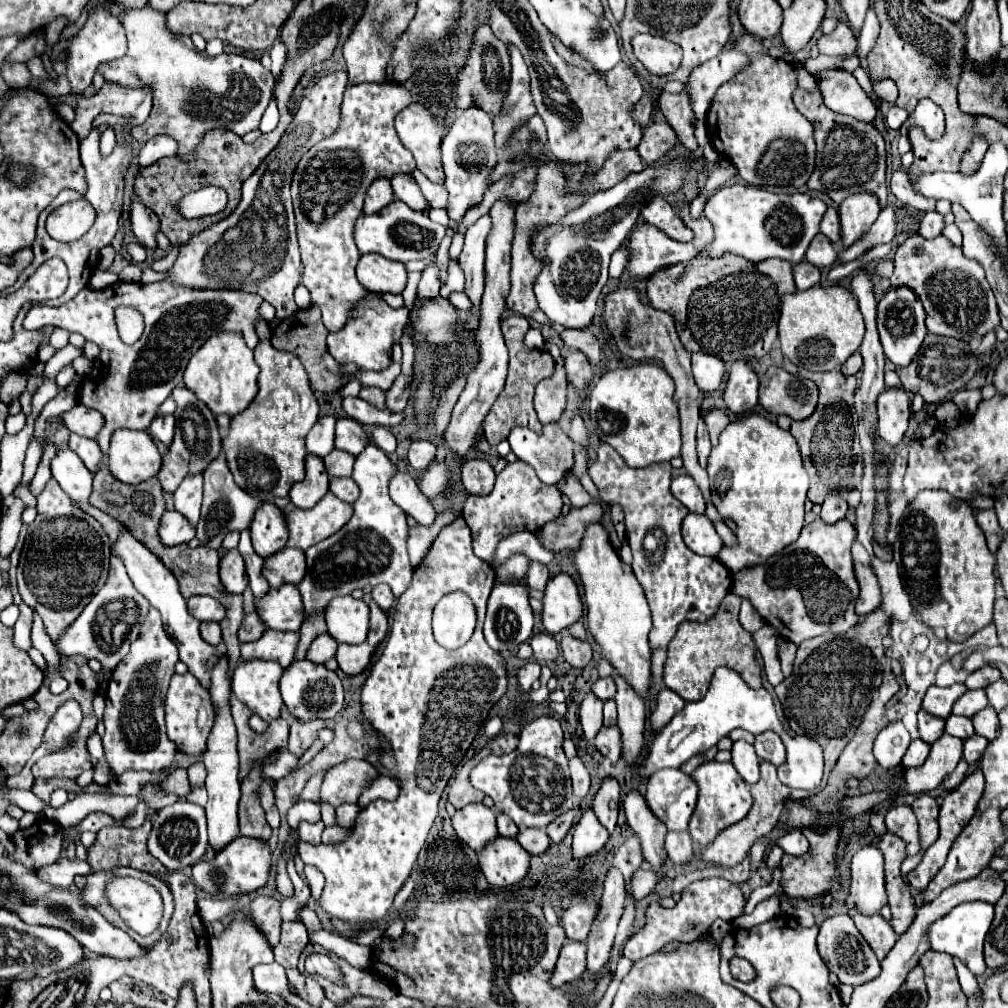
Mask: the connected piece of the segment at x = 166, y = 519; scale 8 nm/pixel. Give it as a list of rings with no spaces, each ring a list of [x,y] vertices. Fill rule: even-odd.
[[[164,512],[162,522],[160,522],[160,538],[166,546],[178,546],[178,544],[186,544],[196,536],[194,526],[190,524],[190,520],[186,520],[180,512]]]

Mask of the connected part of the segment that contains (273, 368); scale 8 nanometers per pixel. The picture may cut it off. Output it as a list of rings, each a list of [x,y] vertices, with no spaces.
[[[260,340],[258,346],[254,348],[254,356],[260,366],[260,376],[258,376],[260,390],[258,390],[256,398],[250,402],[250,406],[232,418],[230,434],[222,440],[222,448],[228,458],[228,466],[230,466],[230,472],[236,480],[236,484],[244,492],[250,492],[250,496],[254,496],[262,502],[268,502],[278,496],[288,496],[292,484],[296,484],[304,478],[304,458],[306,458],[304,440],[306,440],[306,434],[310,432],[310,428],[318,420],[318,402],[316,402],[314,392],[310,390],[306,370],[294,354],[278,352],[272,348],[272,344],[268,340]]]

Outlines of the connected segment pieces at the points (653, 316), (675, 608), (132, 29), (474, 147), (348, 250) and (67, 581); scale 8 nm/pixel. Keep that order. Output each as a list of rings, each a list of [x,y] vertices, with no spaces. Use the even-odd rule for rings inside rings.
[[[620,286],[610,290],[604,296],[604,306],[602,306],[602,318],[612,334],[618,350],[634,360],[660,360],[660,364],[666,368],[666,372],[672,376],[676,384],[676,400],[680,408],[680,420],[682,420],[682,460],[684,460],[684,470],[694,478],[698,488],[704,494],[706,502],[712,502],[712,492],[708,484],[708,474],[706,470],[700,468],[698,456],[696,456],[696,424],[700,420],[700,390],[694,384],[692,368],[690,368],[690,352],[684,348],[680,342],[680,336],[676,332],[676,322],[668,312],[660,312],[652,308],[650,304],[640,300],[640,292],[634,286]]]
[[[600,442],[598,444],[598,452],[596,452],[596,460],[592,462],[588,474],[594,480],[594,484],[598,486],[600,494],[604,496],[604,502],[616,502],[616,504],[620,504],[620,508],[624,512],[626,540],[628,540],[628,544],[632,548],[632,554],[634,554],[632,570],[634,570],[638,582],[642,584],[646,600],[648,600],[650,610],[652,610],[654,626],[650,630],[650,646],[652,648],[666,646],[672,640],[672,636],[676,634],[678,624],[682,624],[684,620],[706,622],[708,618],[712,618],[716,608],[718,608],[718,604],[722,602],[722,598],[730,590],[732,578],[730,578],[730,572],[722,566],[720,560],[698,556],[684,544],[680,528],[682,528],[682,520],[688,514],[688,508],[682,502],[678,502],[674,498],[674,494],[670,492],[670,482],[672,482],[672,466],[670,466],[670,462],[660,462],[660,464],[646,466],[646,468],[630,468],[618,456],[618,452],[614,452],[614,448],[610,448],[606,442]],[[650,536],[656,538],[656,546],[648,548],[644,544],[646,544],[646,538],[650,538]]]
[[[144,6],[142,10],[126,10],[118,12],[126,34],[128,34],[128,52],[124,58],[100,64],[98,72],[104,76],[104,80],[112,80],[126,86],[142,86],[148,84],[154,88],[154,106],[148,116],[148,120],[142,126],[136,126],[132,130],[134,140],[148,142],[156,134],[168,134],[176,138],[178,142],[178,156],[182,160],[192,160],[194,146],[202,140],[202,136],[208,130],[214,128],[226,128],[236,132],[238,136],[244,136],[250,130],[256,130],[260,126],[260,118],[272,98],[274,92],[274,78],[272,74],[260,64],[260,60],[252,60],[238,54],[220,54],[216,58],[206,56],[206,52],[198,52],[192,46],[186,44],[180,36],[174,36],[164,22],[164,14]]]
[[[478,106],[462,110],[442,140],[442,166],[446,172],[446,188],[450,192],[446,210],[450,220],[460,222],[468,206],[482,200],[486,190],[486,178],[498,160],[500,158],[494,148],[494,130],[490,116]]]
[[[402,84],[348,86],[338,132],[308,150],[294,172],[292,202],[304,264],[302,284],[310,290],[310,306],[322,310],[322,322],[330,332],[340,330],[346,324],[350,308],[366,296],[366,288],[356,278],[360,252],[354,244],[352,228],[362,212],[368,186],[376,178],[392,178],[400,172],[410,174],[416,168],[412,152],[404,148],[394,130],[394,116],[410,102],[412,96]]]
[[[54,478],[48,480],[36,500],[38,516],[36,522],[28,526],[20,554],[18,588],[22,600],[30,604],[34,612],[42,614],[46,632],[56,642],[104,584],[110,568],[110,540],[106,540],[106,532],[102,532],[100,524],[88,512],[72,504]]]

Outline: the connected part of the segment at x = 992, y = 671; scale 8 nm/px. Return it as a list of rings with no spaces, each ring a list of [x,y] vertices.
[[[984,666],[980,670],[974,670],[972,674],[968,674],[966,678],[966,688],[986,688],[988,684],[992,684],[994,680],[1000,678],[1000,670],[998,668],[992,668],[992,666]]]

